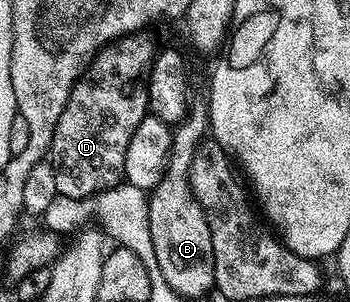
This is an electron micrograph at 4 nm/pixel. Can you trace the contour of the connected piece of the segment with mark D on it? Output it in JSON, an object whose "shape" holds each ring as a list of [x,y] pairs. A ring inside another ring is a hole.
{"shape":[[[129,37],[100,52],[71,89],[71,97],[59,117],[59,125],[55,125],[51,148],[55,189],[62,199],[85,201],[122,182],[127,141],[131,141],[131,133],[135,133],[139,121],[143,121],[143,117],[149,114],[149,71],[153,67],[155,47],[149,43],[140,43],[139,40],[137,37]]]}

